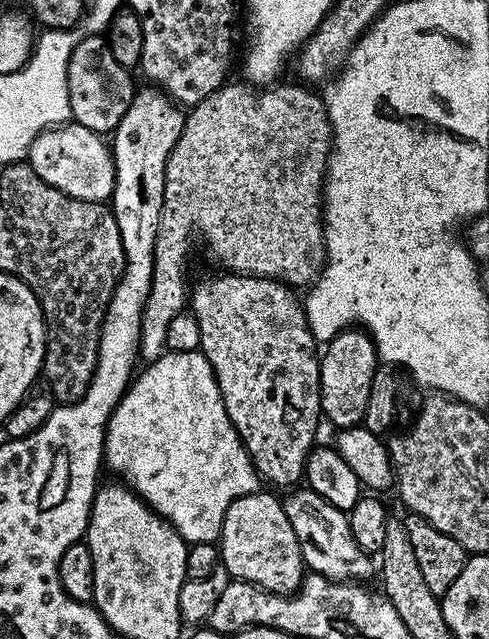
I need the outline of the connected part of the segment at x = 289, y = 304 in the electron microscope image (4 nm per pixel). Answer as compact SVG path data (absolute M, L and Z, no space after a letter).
M219 274L213 279L202 280L197 287L195 284L190 291L190 311L196 316L200 330L198 350L212 366L226 413L238 437L244 442L261 480L268 482L269 479L273 488L295 488L299 484L296 482L304 479L304 465L317 442L316 430L322 424L320 355L316 338L308 328L304 304L301 296L296 296L291 291L293 288L279 279L264 279L261 275Z

